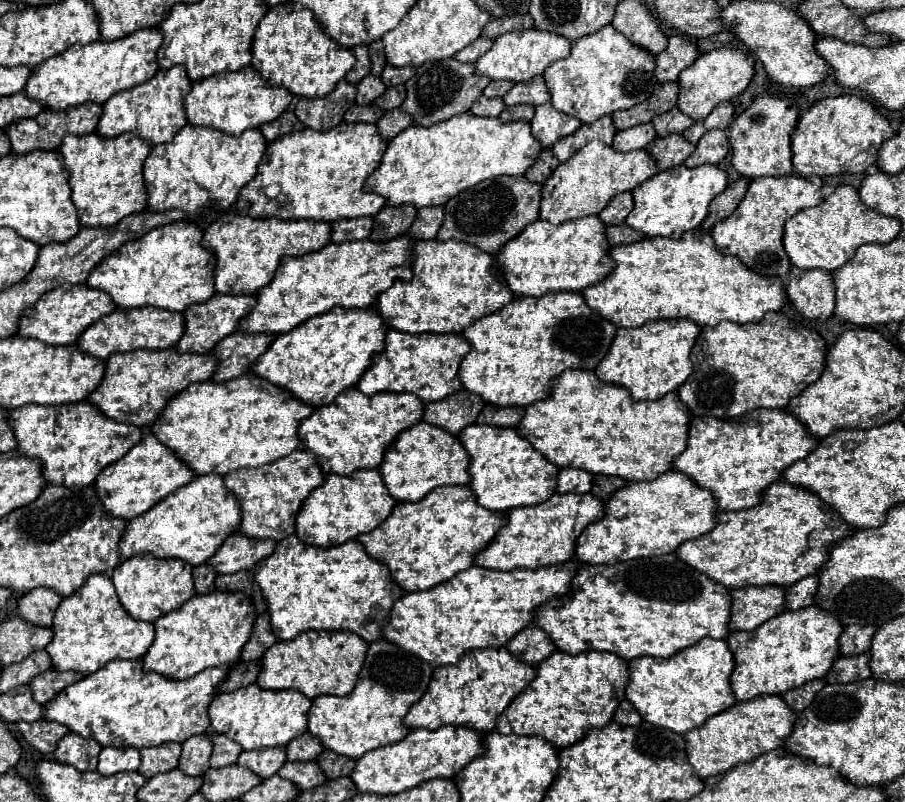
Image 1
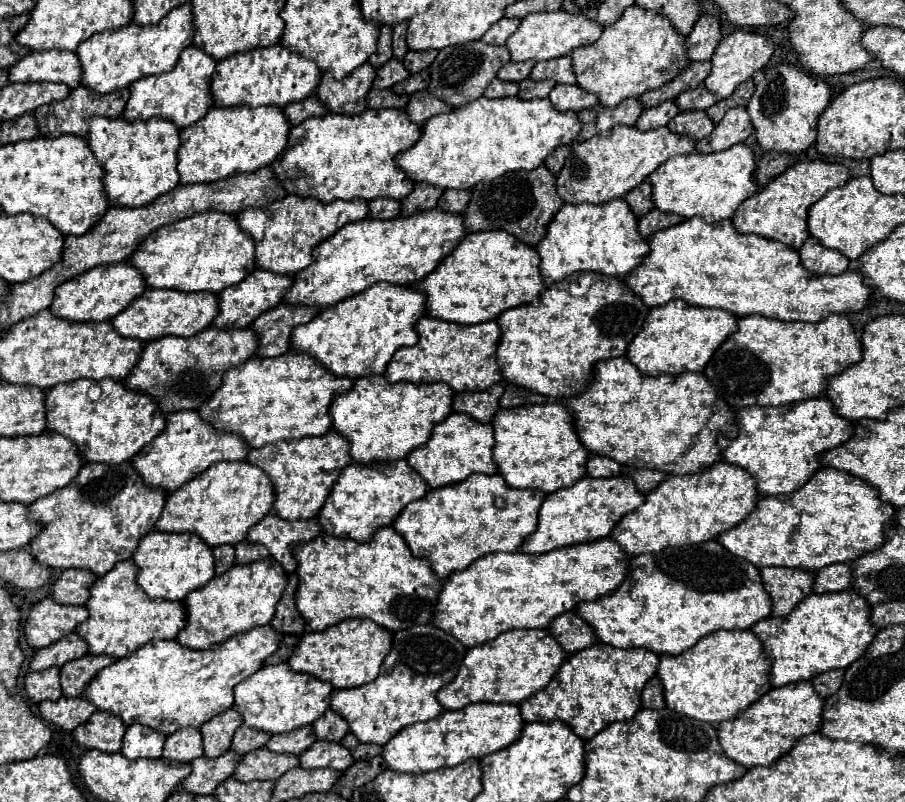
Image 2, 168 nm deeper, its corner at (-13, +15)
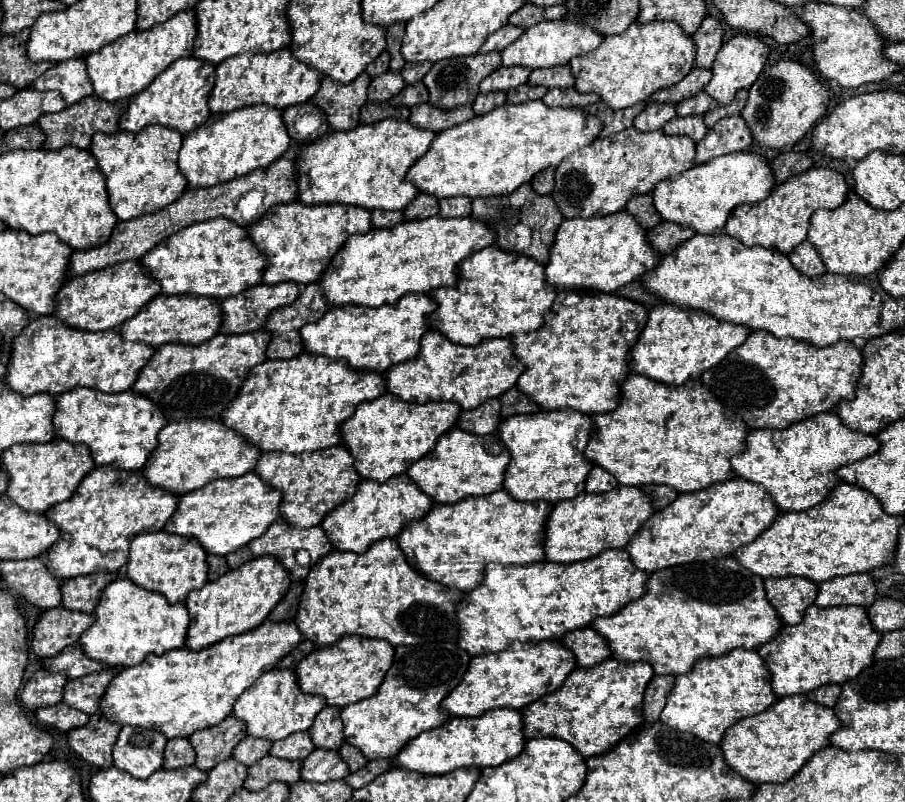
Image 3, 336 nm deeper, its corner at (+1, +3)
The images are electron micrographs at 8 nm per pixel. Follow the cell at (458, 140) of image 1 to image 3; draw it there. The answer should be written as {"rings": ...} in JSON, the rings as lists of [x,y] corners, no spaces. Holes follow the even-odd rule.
{"rings":[[[540,100],[526,102],[520,106],[504,104],[484,116],[474,116],[468,122],[438,132],[430,150],[408,168],[406,180],[414,182],[414,186],[420,192],[432,194],[436,198],[450,198],[450,196],[478,198],[478,196],[496,196],[496,194],[514,192],[524,182],[530,182],[532,176],[538,174],[540,170],[556,168],[572,152],[590,144],[598,136],[598,128],[602,128],[598,124],[598,118],[584,114],[582,110],[546,108],[546,104],[542,104]]]}

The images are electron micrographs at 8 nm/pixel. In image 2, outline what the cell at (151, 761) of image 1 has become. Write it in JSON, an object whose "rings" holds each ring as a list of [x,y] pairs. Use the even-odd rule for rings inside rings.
{"rings":[[[180,728],[172,736],[168,736],[164,744],[162,758],[178,760],[178,762],[192,762],[204,754],[202,748],[202,734],[198,728]]]}

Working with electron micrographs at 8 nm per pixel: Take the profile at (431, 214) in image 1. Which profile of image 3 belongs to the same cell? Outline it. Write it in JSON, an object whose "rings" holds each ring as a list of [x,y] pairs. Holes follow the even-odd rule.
{"rings":[[[442,198],[438,202],[442,218],[464,218],[470,214],[470,200],[468,198]]]}

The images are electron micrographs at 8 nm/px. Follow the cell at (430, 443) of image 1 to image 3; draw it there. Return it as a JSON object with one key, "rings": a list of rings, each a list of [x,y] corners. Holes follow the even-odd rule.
{"rings":[[[452,428],[442,434],[436,448],[422,456],[408,468],[408,476],[426,492],[434,502],[454,504],[464,496],[482,496],[502,488],[502,468],[506,468],[510,455],[503,444],[494,441],[494,436],[474,436],[470,432]]]}

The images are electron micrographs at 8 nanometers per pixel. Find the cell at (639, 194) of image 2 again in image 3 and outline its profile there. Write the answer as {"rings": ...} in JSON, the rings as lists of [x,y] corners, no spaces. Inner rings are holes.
{"rings":[[[638,194],[634,198],[628,200],[626,204],[626,212],[634,216],[634,220],[646,230],[646,228],[654,228],[654,224],[658,224],[662,218],[658,216],[658,212],[652,206],[652,196],[650,194]]]}

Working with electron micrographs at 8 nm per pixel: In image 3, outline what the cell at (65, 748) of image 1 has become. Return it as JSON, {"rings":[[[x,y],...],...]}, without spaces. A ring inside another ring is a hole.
{"rings":[[[94,714],[86,726],[68,732],[68,746],[88,764],[108,768],[112,766],[112,746],[120,728],[120,724],[112,724]]]}

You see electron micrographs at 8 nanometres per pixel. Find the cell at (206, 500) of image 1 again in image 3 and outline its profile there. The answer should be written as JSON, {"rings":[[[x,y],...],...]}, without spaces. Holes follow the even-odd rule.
{"rings":[[[254,472],[238,478],[220,478],[200,490],[178,496],[178,508],[166,522],[164,532],[192,536],[208,554],[226,556],[266,532],[266,528],[278,518],[280,502],[280,492],[260,480]]]}

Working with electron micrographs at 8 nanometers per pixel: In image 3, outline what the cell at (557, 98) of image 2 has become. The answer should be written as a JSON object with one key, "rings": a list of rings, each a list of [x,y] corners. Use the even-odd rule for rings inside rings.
{"rings":[[[550,88],[546,92],[546,96],[542,98],[542,102],[550,108],[558,108],[558,106],[562,106],[562,108],[584,108],[584,106],[594,104],[598,100],[600,100],[600,96],[596,96],[592,92],[580,94],[574,88]]]}

